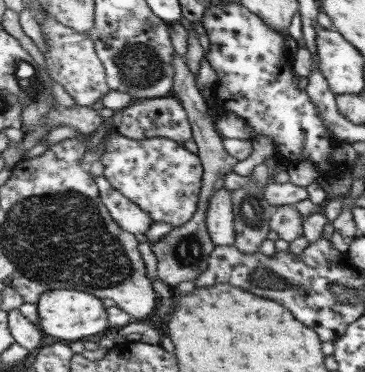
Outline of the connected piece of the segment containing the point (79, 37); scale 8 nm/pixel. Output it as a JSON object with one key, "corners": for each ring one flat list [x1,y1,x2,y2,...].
{"corners":[[54,17,47,18,44,21,44,27,43,34,49,37,46,42,48,52,44,54,46,68,50,76,72,97,75,104,91,107,93,103,107,96,112,87,108,83,104,62,95,52,96,43,90,37,90,33,79,34,73,28,61,24]]}

